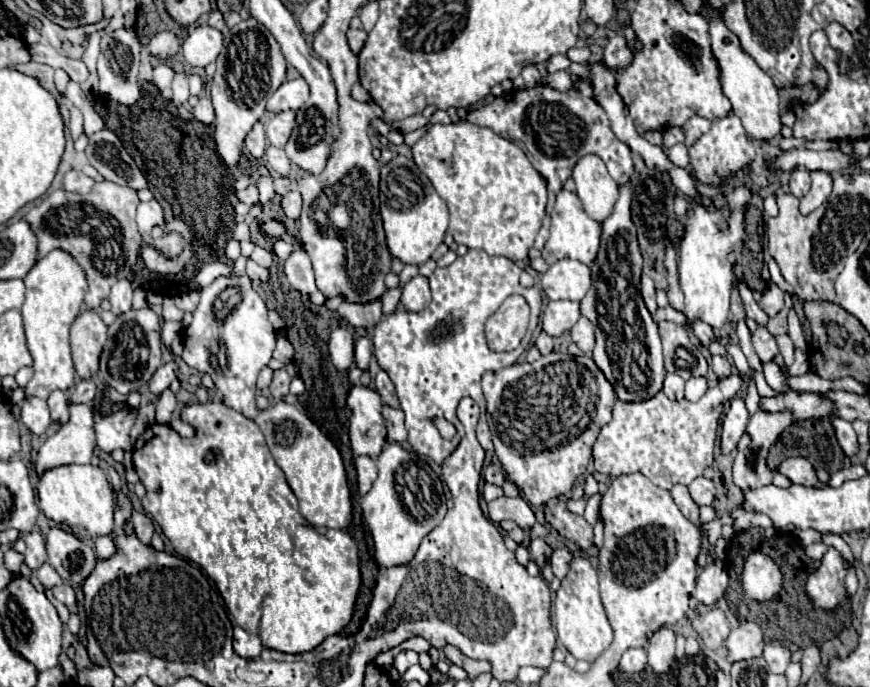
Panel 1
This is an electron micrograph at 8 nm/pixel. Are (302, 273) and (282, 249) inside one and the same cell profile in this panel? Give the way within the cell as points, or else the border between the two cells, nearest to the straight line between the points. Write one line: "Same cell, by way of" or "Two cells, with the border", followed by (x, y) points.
Two cells, with the border (281, 263), (286, 262), (290, 258), (290, 255), (292, 255), (292, 253), (295, 253), (295, 250), (297, 250), (298, 246)

